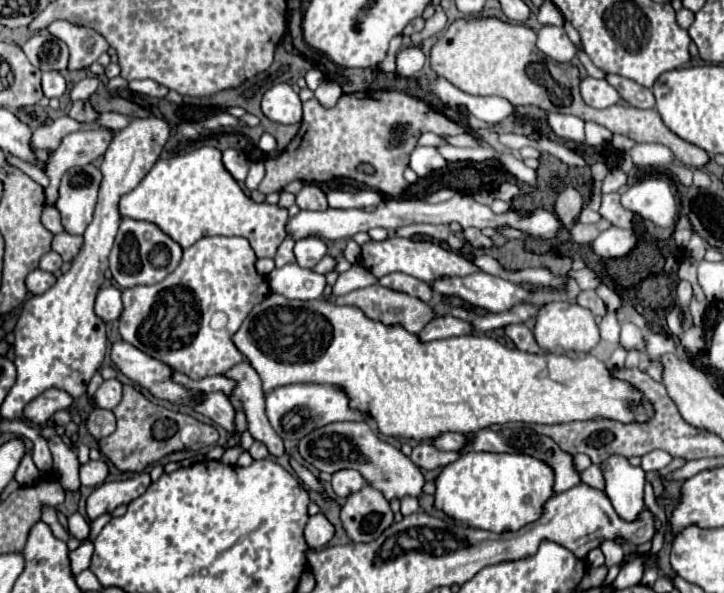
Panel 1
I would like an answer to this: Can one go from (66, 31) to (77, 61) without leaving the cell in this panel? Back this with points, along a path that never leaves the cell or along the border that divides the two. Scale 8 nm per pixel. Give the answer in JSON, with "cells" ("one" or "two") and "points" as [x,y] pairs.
{"cells":"one","points":[[75,46]]}

